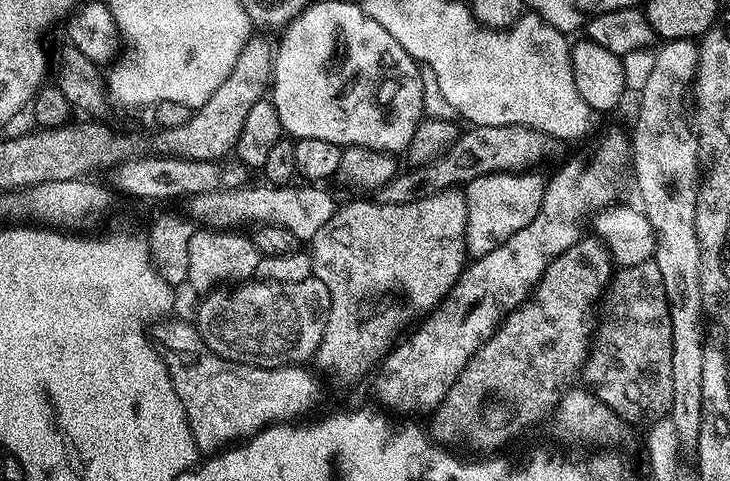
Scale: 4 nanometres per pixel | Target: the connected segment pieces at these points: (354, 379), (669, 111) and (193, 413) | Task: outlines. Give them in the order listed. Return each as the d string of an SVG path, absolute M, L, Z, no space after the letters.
M463 191L439 192L430 198L405 204L375 204L372 198L353 200L356 200L353 204L341 203L330 222L326 222L310 241L312 275L326 282L326 290L332 299L314 364L340 384L356 384L368 371L369 375L413 325L440 307L440 301L447 297L466 267Z
M669 40L665 41L660 47L662 47L656 54L652 66L646 76L646 80L644 82L644 86L642 88L642 92L640 94L640 108L636 114L636 120L634 122L634 130L633 132L630 132L630 172L633 172L634 175L636 175L636 188L638 191L640 191L640 201L638 201L639 207L644 212L646 218L649 219L650 226L653 227L653 234L656 236L656 249L655 249L655 255L654 259L656 261L656 265L658 266L658 270L662 270L662 282L666 286L666 298L668 299L668 305L670 306L670 324L672 326L672 337L674 338L674 358L671 362L671 370L674 373L674 378L672 379L672 400L670 403L668 403L668 411L666 413L666 416L673 420L674 427L675 427L675 433L678 434L678 442L680 443L680 452L684 454L692 454L695 453L696 450L696 443L698 442L698 430L702 426L702 354L704 353L706 344L704 340L704 336L702 333L700 333L700 316L702 320L702 309L700 306L701 298L702 298L702 286L700 285L700 247L698 246L698 234L696 233L696 199L698 198L698 190L700 189L700 161L699 161L699 139L695 136L695 133L693 132L693 129L691 128L689 119L688 122L686 120L686 116L684 114L684 100L686 104L686 99L688 96L688 91L690 88L690 85L692 81L695 79L696 74L696 67L697 67L697 58L699 56L699 47L691 40Z
M160 318L156 325L151 325L150 336L157 345L159 345L158 351L160 357L164 360L164 365L166 370L170 374L170 382L174 386L174 390L178 394L178 398L182 402L182 406L186 410L186 418L188 419L188 425L192 431L192 437L196 443L197 449L204 454L216 454L221 450L235 445L237 442L243 442L249 440L252 436L257 436L263 428L270 428L273 424L283 424L285 422L295 421L297 418L303 417L300 416L308 407L311 406L312 402L316 398L316 380L311 376L307 371L309 370L304 366L297 366L291 364L290 366L282 366L281 368L263 368L262 366L254 366L253 364L243 364L237 360L227 360L222 358L217 352L212 350L210 346L200 337L200 331L196 328L195 323L189 322L188 324L184 320L168 320L172 318Z

